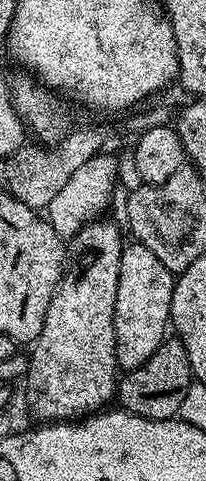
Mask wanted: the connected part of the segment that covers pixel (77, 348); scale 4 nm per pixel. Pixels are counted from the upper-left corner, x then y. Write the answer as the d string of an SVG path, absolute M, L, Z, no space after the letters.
M108 218L86 224L69 244L69 267L65 279L55 289L41 326L41 334L30 345L27 384L27 408L39 422L71 422L106 409L117 396L117 369L115 357L115 303L117 282L121 274L121 254L125 239L119 228Z

